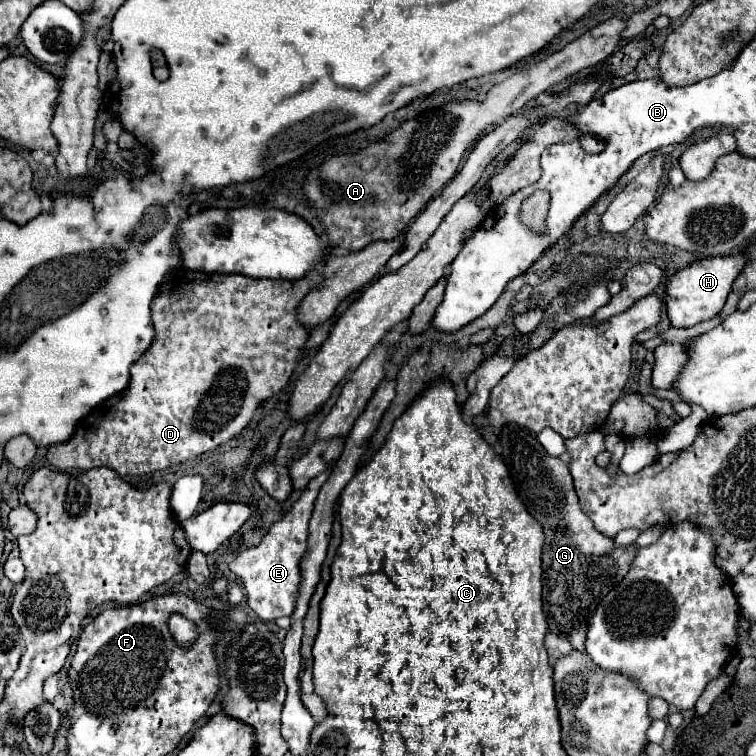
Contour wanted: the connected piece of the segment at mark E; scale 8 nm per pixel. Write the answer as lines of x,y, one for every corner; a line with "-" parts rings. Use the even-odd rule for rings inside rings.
327,468
327,472
323,472
323,476
317,476
317,480
313,480
305,488
301,498
293,504
293,508
279,522
275,522
271,526
271,530
263,536
259,546
255,546
251,550
241,550
235,556
235,560
229,564
231,572
243,582
251,610
263,622
273,622
281,616
291,616
295,610
295,602
299,598
299,584
301,584
299,562
307,550
307,534
309,534
307,524
311,518
311,510
313,510
317,492
329,474
331,474
331,468

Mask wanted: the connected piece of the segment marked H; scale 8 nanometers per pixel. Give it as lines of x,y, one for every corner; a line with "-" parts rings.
739,250
739,252
729,254
729,256
695,260
693,264
689,264
689,266
677,270
675,274
667,276
663,302
665,302
665,310
667,310
667,318
669,318
671,326
689,328
689,326
695,326
695,324
709,320
715,314
719,314
725,306
725,300
733,288
735,278
741,274
747,260
749,260
747,252

